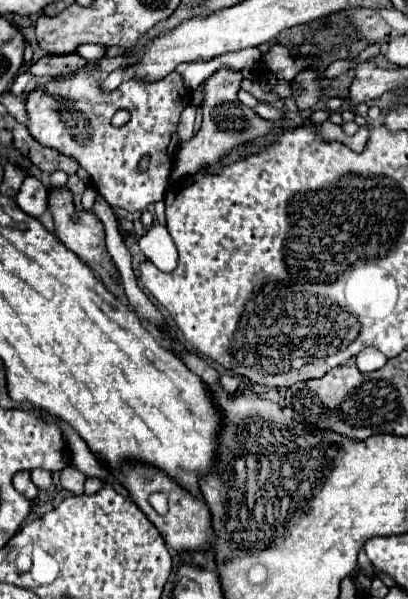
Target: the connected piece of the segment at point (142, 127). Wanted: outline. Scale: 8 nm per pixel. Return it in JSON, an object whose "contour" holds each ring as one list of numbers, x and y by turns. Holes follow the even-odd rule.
{"contour":[[88,65,68,75,66,81,48,83,48,91,32,91,26,101,28,129,38,143,74,157,90,173,94,188,108,205,130,213,144,211,148,205,162,201,166,193,174,163,176,125,180,113,190,103,190,91,182,85,176,71,156,83,142,83,138,79,124,81,112,93,102,93,94,75,94,65],[122,107,130,111,132,119,128,125,116,129,110,119],[144,155,150,157,150,163,146,171,140,171]]}

